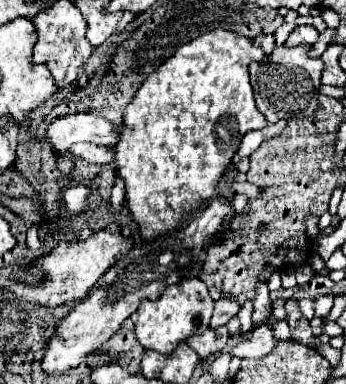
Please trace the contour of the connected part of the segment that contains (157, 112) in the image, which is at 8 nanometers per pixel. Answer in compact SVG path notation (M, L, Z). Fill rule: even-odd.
M215 28L193 42L179 46L175 56L155 68L127 104L123 112L123 132L115 146L115 170L125 180L127 206L145 240L177 228L179 222L187 218L187 212L211 198L221 174L237 152L243 134L267 124L265 116L255 106L249 84L249 62L257 58L265 58L265 54L251 38Z

